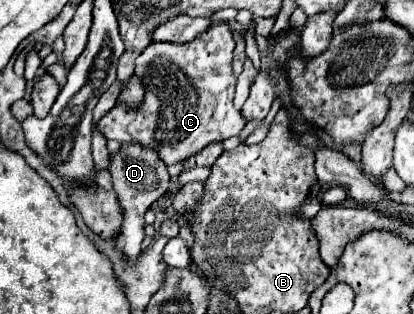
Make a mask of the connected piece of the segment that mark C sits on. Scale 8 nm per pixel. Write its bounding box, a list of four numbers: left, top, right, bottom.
[99,22,247,164]

